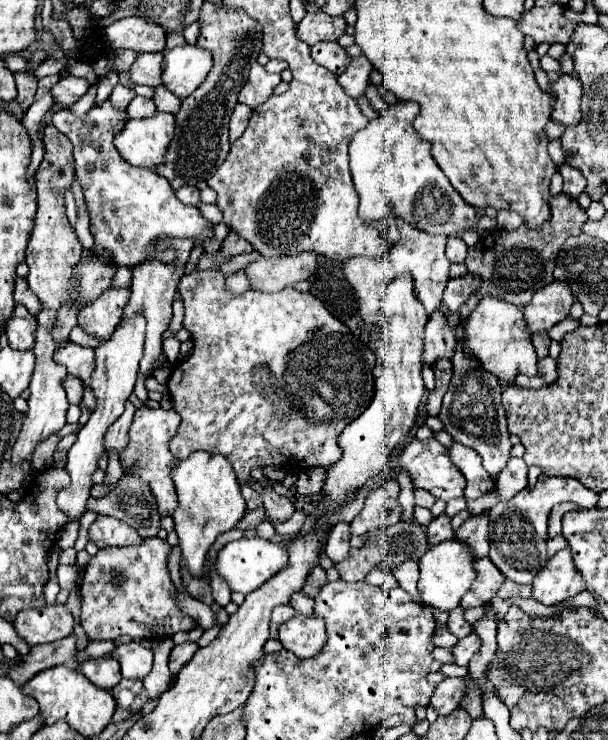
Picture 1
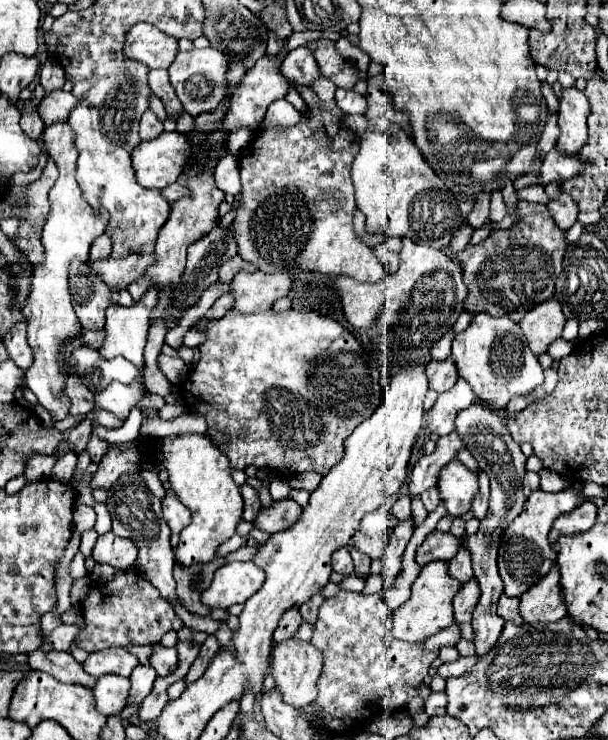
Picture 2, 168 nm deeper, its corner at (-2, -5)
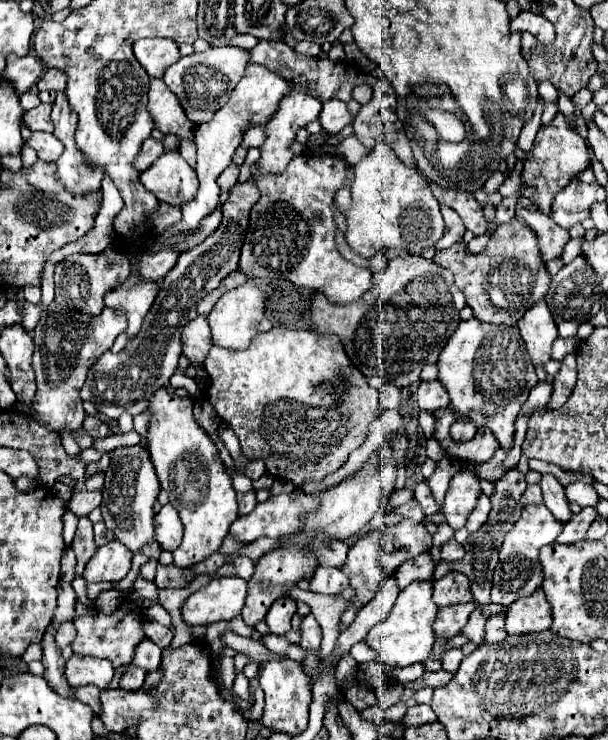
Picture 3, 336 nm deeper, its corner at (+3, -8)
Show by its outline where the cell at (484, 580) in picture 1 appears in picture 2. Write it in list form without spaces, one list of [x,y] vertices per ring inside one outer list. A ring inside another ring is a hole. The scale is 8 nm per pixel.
[[[475,577],[471,581],[467,581],[463,585],[463,589],[457,593],[455,601],[453,601],[453,611],[455,611],[455,621],[471,621],[471,613],[477,605],[479,599],[479,583],[475,581]]]

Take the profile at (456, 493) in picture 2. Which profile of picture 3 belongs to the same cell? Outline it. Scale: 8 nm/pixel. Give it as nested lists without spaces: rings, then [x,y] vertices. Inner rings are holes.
[[[462,470],[450,480],[446,500],[442,504],[442,514],[446,516],[446,522],[454,530],[464,528],[466,518],[474,510],[478,494],[482,494],[480,480],[476,476],[472,476],[470,472]]]

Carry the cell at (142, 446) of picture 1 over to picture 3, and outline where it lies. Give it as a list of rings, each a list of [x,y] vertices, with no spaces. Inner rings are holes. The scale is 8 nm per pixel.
[[[166,504],[154,518],[156,528],[156,540],[164,550],[176,550],[182,542],[182,522],[174,506]]]

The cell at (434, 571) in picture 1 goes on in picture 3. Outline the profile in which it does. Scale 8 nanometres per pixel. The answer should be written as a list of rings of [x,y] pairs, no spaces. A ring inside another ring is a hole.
[[[430,580],[414,582],[406,586],[398,594],[396,604],[386,616],[386,620],[378,622],[378,626],[374,626],[366,636],[366,644],[372,650],[376,650],[380,656],[376,658],[376,662],[392,670],[424,662],[430,656],[430,648],[434,644],[432,622],[436,620],[436,612],[438,612],[438,606],[432,602],[432,582]]]

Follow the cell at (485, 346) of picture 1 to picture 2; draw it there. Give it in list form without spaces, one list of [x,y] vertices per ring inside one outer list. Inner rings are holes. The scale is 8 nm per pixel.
[[[477,313],[471,325],[457,333],[453,339],[453,361],[457,365],[459,377],[463,377],[471,389],[489,401],[495,409],[503,409],[513,395],[525,395],[543,383],[543,369],[537,357],[527,349],[525,339],[517,339],[517,325],[509,317],[491,317],[487,313]],[[505,339],[505,341],[503,341]],[[509,341],[509,343],[507,343]],[[511,341],[519,343],[515,347]]]

